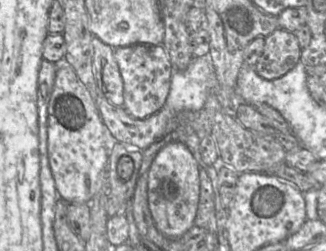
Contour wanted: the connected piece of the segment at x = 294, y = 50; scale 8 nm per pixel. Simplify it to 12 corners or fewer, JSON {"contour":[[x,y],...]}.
{"contour":[[278,28],[264,39],[254,67],[278,79],[300,62],[294,33]]}

